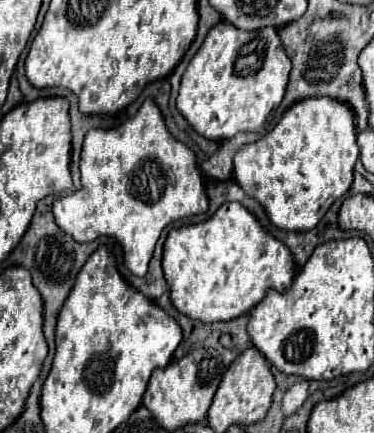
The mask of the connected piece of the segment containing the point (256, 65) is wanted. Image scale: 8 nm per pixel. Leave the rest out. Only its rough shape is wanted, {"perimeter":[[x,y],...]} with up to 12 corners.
{"perimeter":[[219,22],[177,110],[207,140],[259,132],[291,60],[275,28]]}

